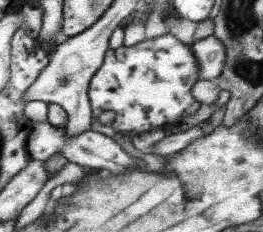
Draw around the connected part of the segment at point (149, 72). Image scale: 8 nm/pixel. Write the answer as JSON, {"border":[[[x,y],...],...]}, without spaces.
{"border":[[[171,33],[146,39],[136,46],[110,49],[105,63],[91,80],[89,97],[93,118],[112,110],[115,118],[110,125],[118,133],[142,133],[160,127],[171,130],[182,122],[182,118],[192,116],[200,108],[201,102],[194,97],[192,90],[201,76],[201,65],[192,45],[184,44]]]}

